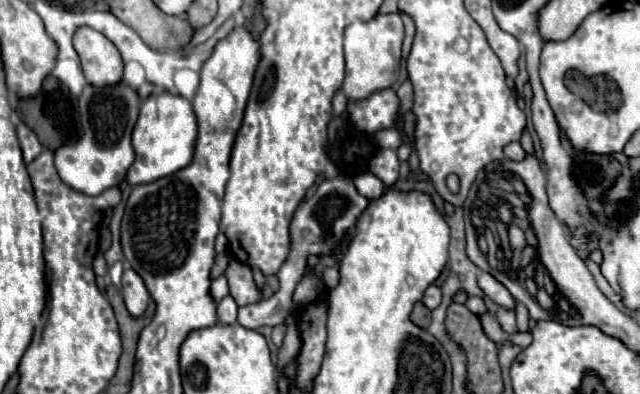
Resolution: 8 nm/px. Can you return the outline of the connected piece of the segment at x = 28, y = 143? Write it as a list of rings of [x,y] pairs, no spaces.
[[[23,122],[17,124],[17,136],[19,136],[21,150],[23,150],[23,160],[25,160],[25,164],[29,164],[31,160],[35,160],[41,154],[43,146],[41,146],[39,138],[35,136],[35,132],[31,128],[27,128]]]

